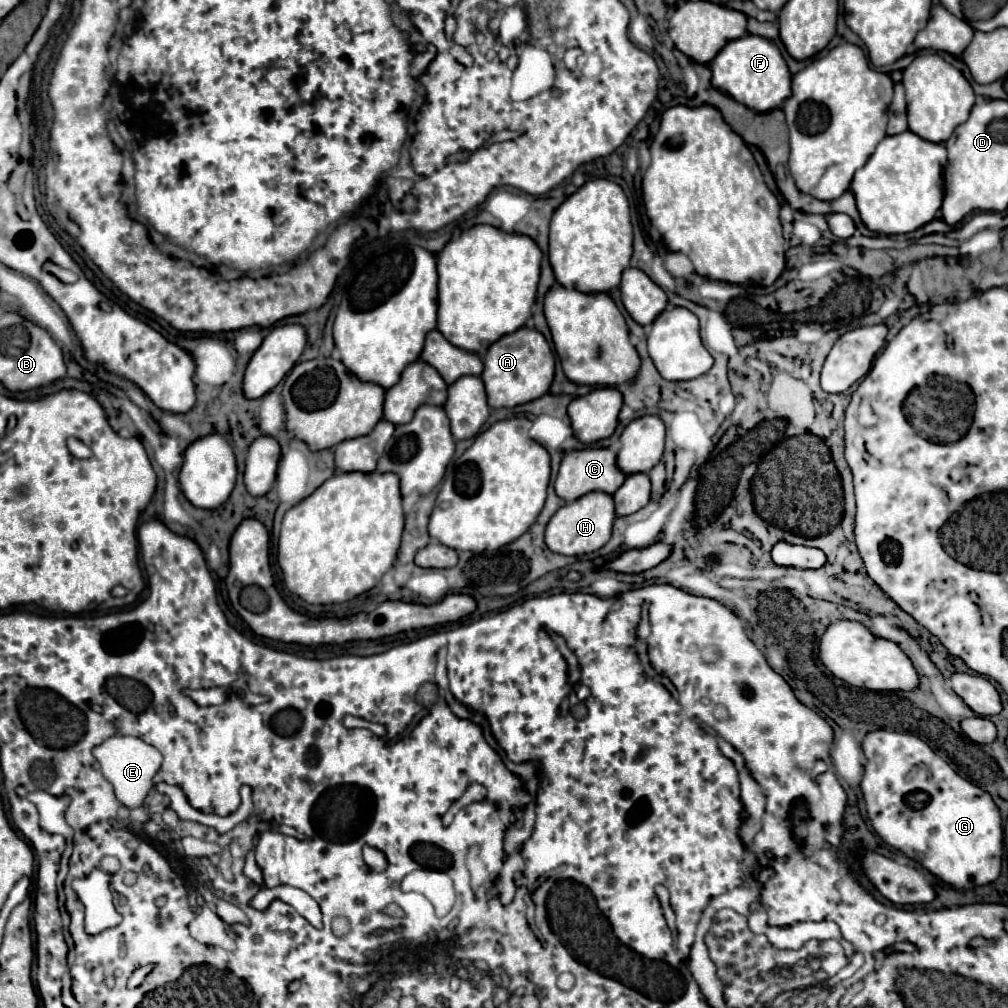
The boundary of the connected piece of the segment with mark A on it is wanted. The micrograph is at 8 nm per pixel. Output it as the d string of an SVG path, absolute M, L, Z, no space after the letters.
M521 327L493 343L483 357L483 365L481 379L487 389L487 403L493 409L515 407L539 399L549 391L555 373L555 357L547 339L537 329L529 327Z

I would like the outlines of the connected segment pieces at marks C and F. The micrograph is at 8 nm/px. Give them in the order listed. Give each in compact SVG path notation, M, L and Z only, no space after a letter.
M581 449L581 451L565 453L555 479L557 495L561 495L561 499L565 499L567 503L593 491L603 491L613 495L613 491L617 491L617 487L621 487L621 483L625 481L625 475L619 471L615 461L617 455L611 449Z
M745 35L741 39L729 41L717 57L709 63L713 73L711 85L719 91L725 91L729 97L737 99L739 103L747 105L753 111L765 113L771 109L781 107L781 103L789 97L789 83L791 73L777 49L777 45L759 35Z

